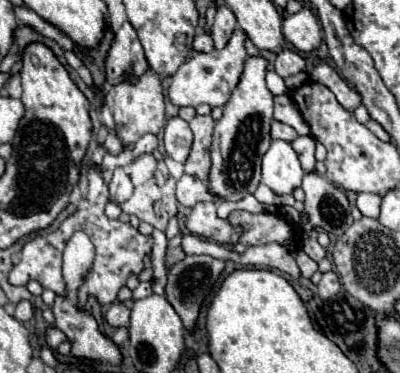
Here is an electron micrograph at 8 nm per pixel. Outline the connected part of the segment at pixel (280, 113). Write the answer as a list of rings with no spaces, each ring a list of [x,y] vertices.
[[[278,95],[274,99],[274,119],[294,127],[298,131],[298,135],[310,133],[306,123],[302,123],[302,115],[298,115],[298,107],[294,107],[294,103],[290,103],[288,95]]]

